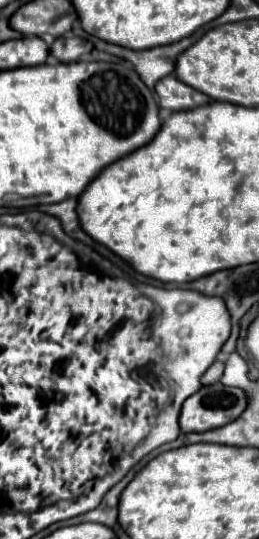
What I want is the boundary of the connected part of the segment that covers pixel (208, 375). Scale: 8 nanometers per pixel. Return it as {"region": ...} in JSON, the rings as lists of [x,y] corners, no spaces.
{"region":[[[219,357],[219,359],[217,359],[217,361],[203,373],[201,383],[203,383],[203,385],[211,385],[211,383],[219,381],[221,375],[223,375],[223,357]]]}

